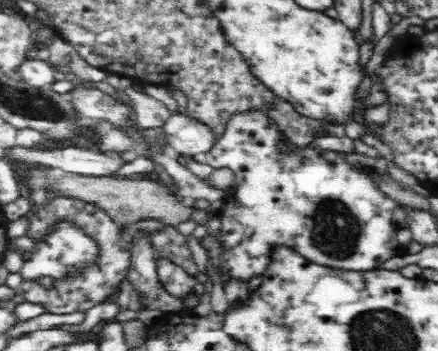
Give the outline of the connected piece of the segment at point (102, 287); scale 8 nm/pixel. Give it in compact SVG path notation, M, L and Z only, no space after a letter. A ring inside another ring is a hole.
M57 196L48 200L43 208L29 219L28 238L33 241L40 239L49 229L49 223L56 221L58 217L71 218L71 221L75 221L77 225L82 225L86 234L91 234L96 242L100 242L100 246L103 247L103 251L100 252L100 265L87 269L80 276L72 277L71 280L56 280L52 288L26 285L26 302L40 304L50 314L85 313L108 299L115 291L120 290L120 283L126 279L131 265L131 235L125 232L125 226L112 222L98 204Z

